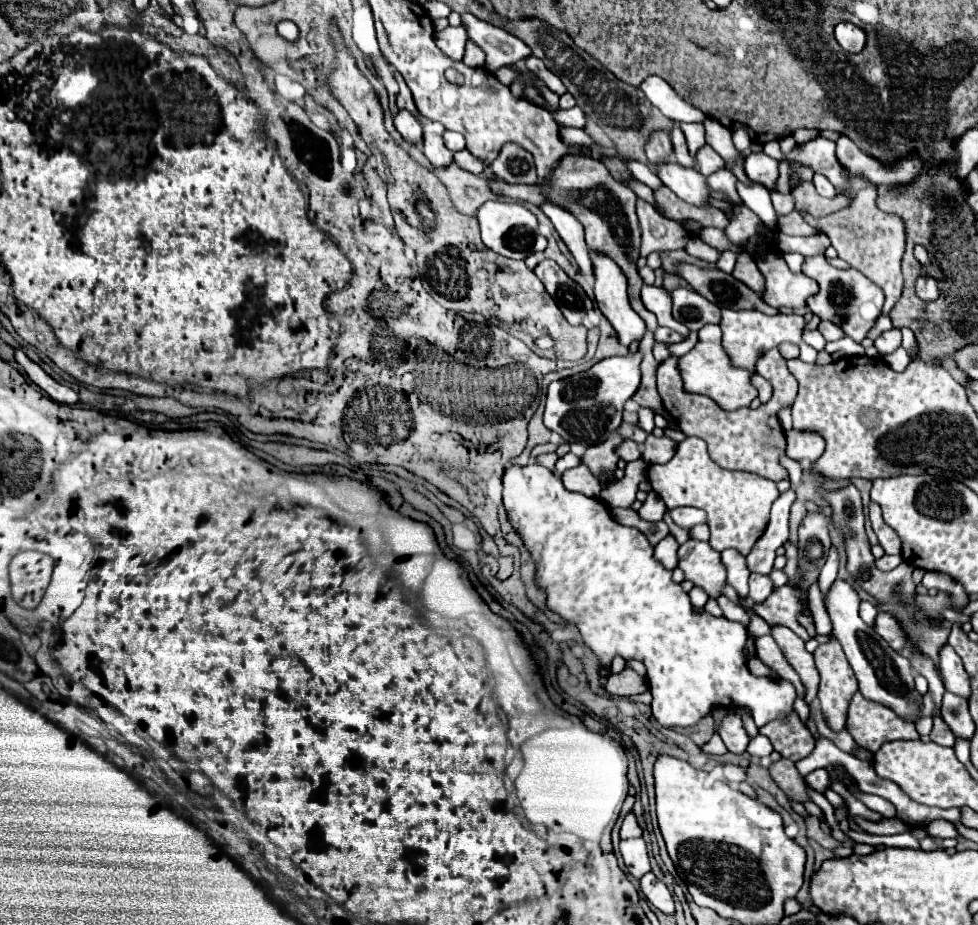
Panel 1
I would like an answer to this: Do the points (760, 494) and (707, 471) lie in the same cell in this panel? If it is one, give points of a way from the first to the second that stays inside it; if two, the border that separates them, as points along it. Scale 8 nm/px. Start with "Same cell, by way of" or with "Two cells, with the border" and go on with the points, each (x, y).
Same cell, by way of (707, 482)

